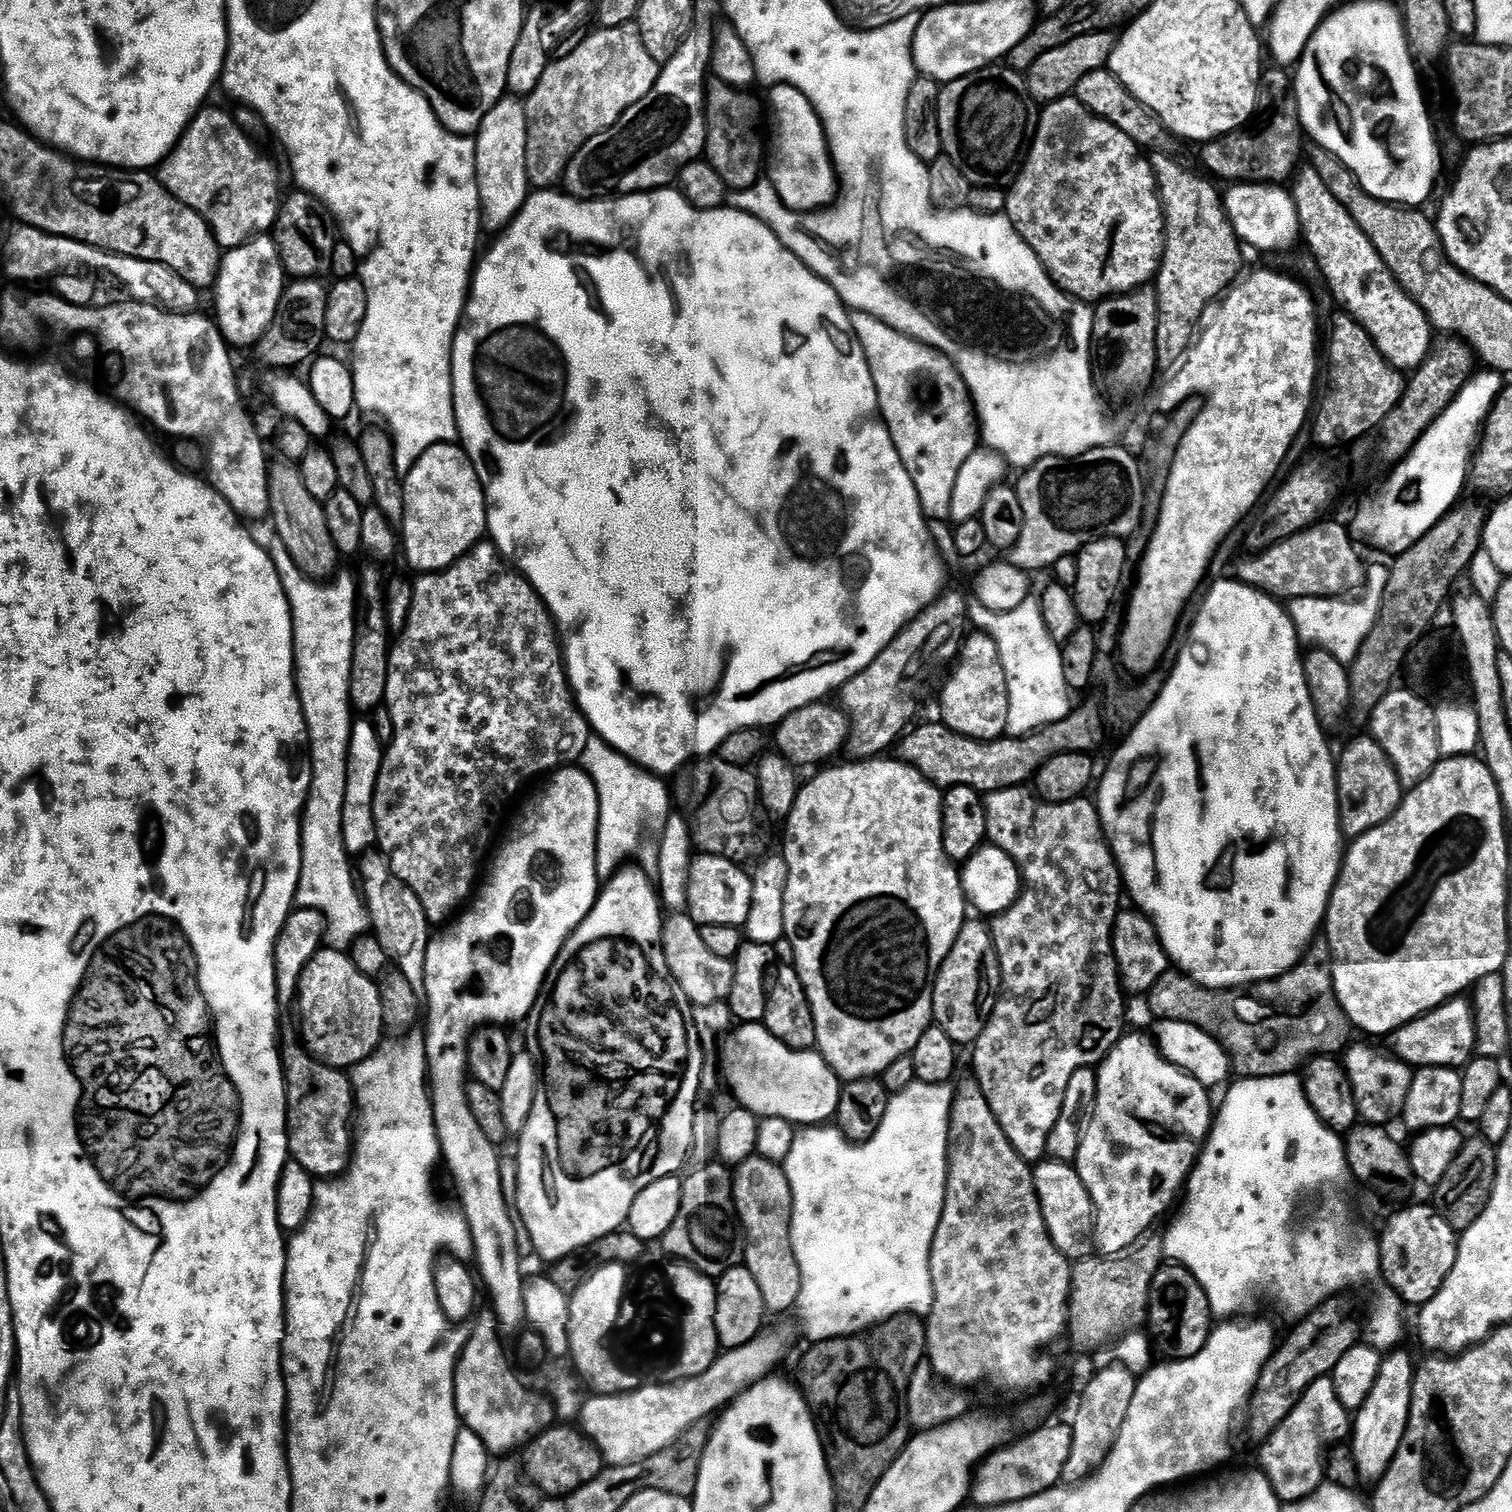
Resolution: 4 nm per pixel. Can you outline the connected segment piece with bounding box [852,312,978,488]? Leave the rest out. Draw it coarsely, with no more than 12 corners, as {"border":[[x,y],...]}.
{"border":[[852,312],[916,488],[954,488],[972,393],[935,348]]}

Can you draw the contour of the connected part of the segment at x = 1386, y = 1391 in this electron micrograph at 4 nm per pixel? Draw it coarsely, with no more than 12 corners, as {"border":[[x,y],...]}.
{"border":[[1381,1359],[1350,1449],[1364,1482],[1383,1478],[1406,1434],[1417,1365]]}

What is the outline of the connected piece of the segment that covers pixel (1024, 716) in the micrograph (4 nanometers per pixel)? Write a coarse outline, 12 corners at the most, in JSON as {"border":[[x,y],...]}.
{"border":[[1039,595],[968,618],[994,638],[1010,694],[1007,735],[1066,718],[1064,653]]}

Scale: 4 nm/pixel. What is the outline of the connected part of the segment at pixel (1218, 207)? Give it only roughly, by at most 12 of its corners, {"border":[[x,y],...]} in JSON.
{"border":[[1150,159],[1166,229],[1156,359],[1175,365],[1241,275],[1217,185]]}

